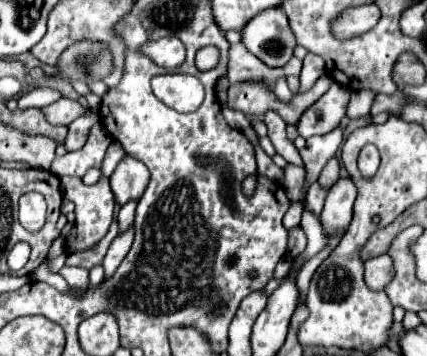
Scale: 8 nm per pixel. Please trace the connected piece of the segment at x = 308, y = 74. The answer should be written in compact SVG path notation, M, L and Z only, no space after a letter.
M309 53L305 59L303 59L303 71L301 71L301 85L299 85L299 91L297 93L307 93L313 83L325 75L325 65L323 65L323 59L319 55L313 55Z

